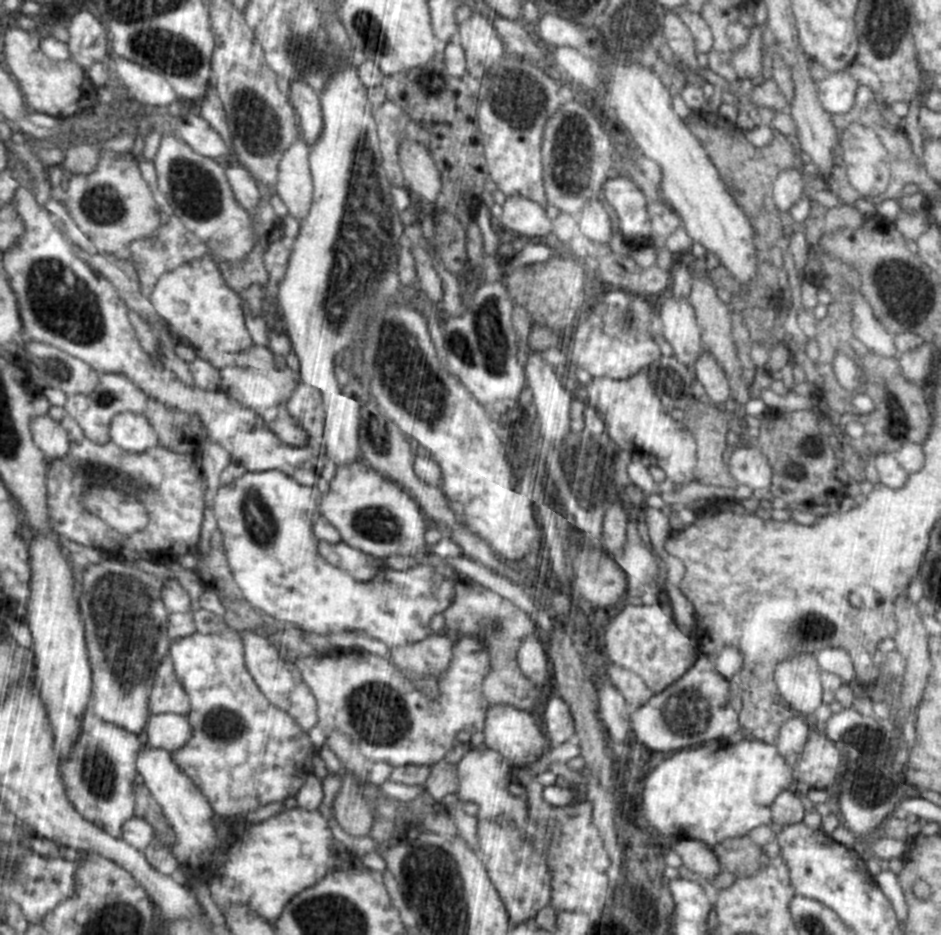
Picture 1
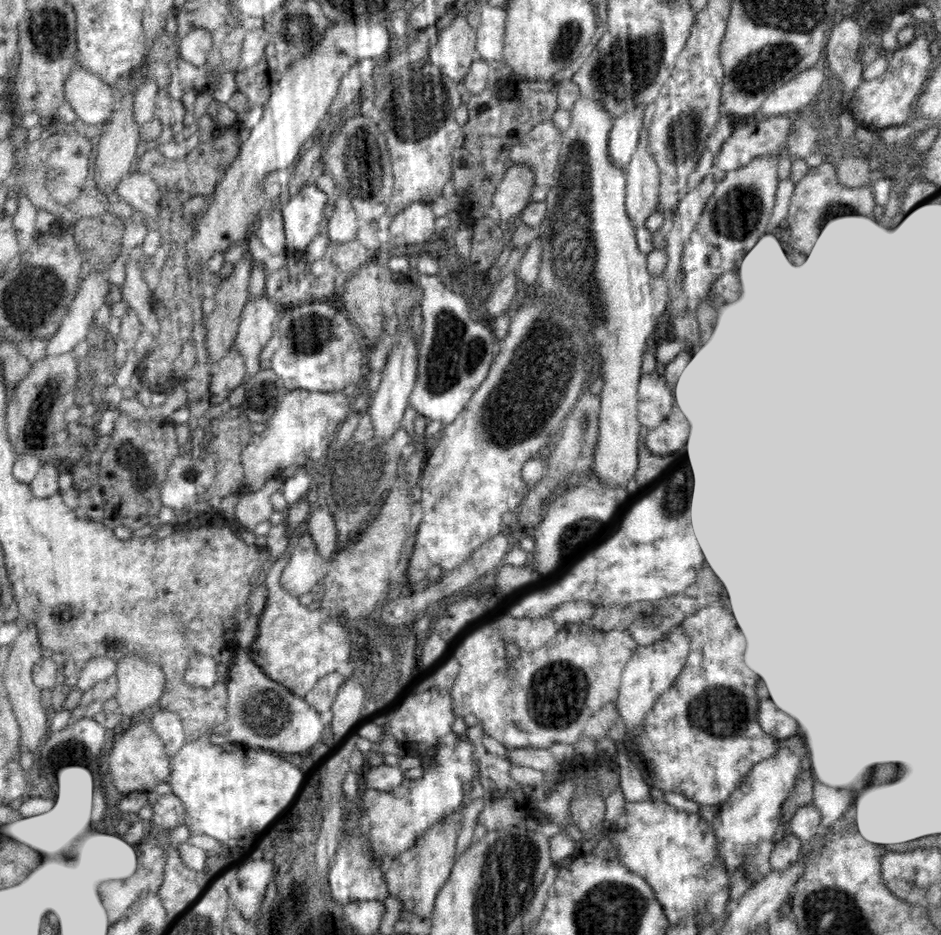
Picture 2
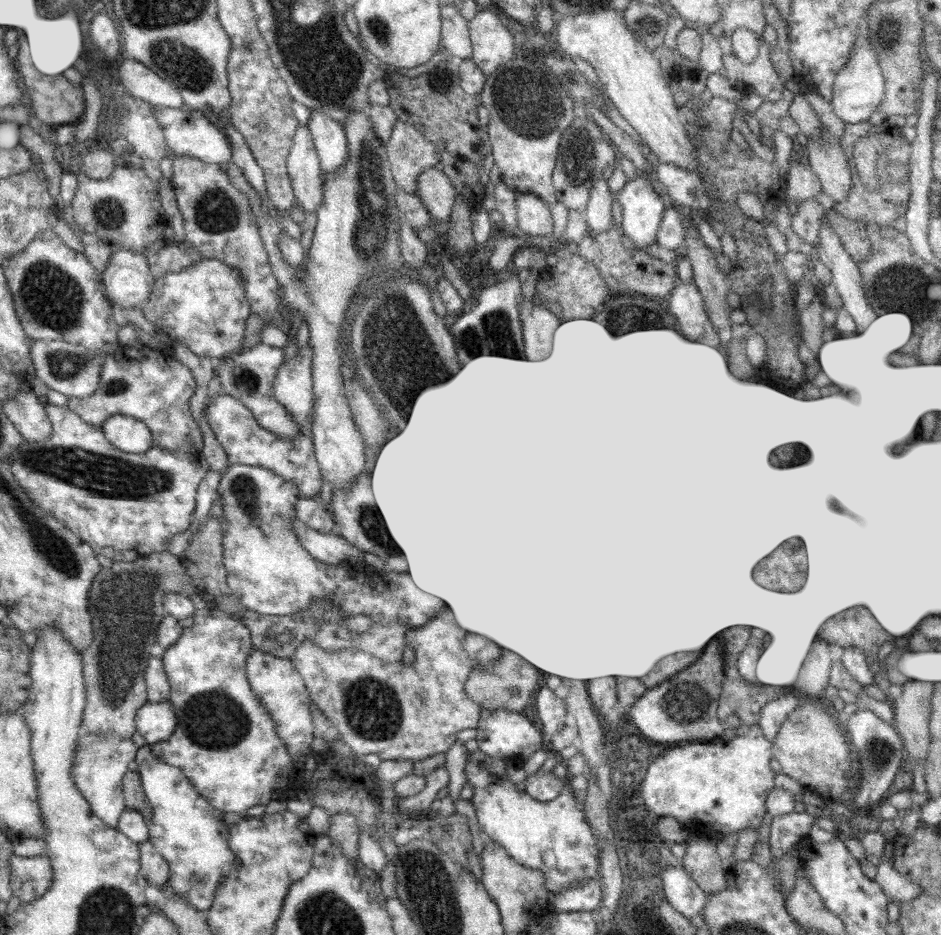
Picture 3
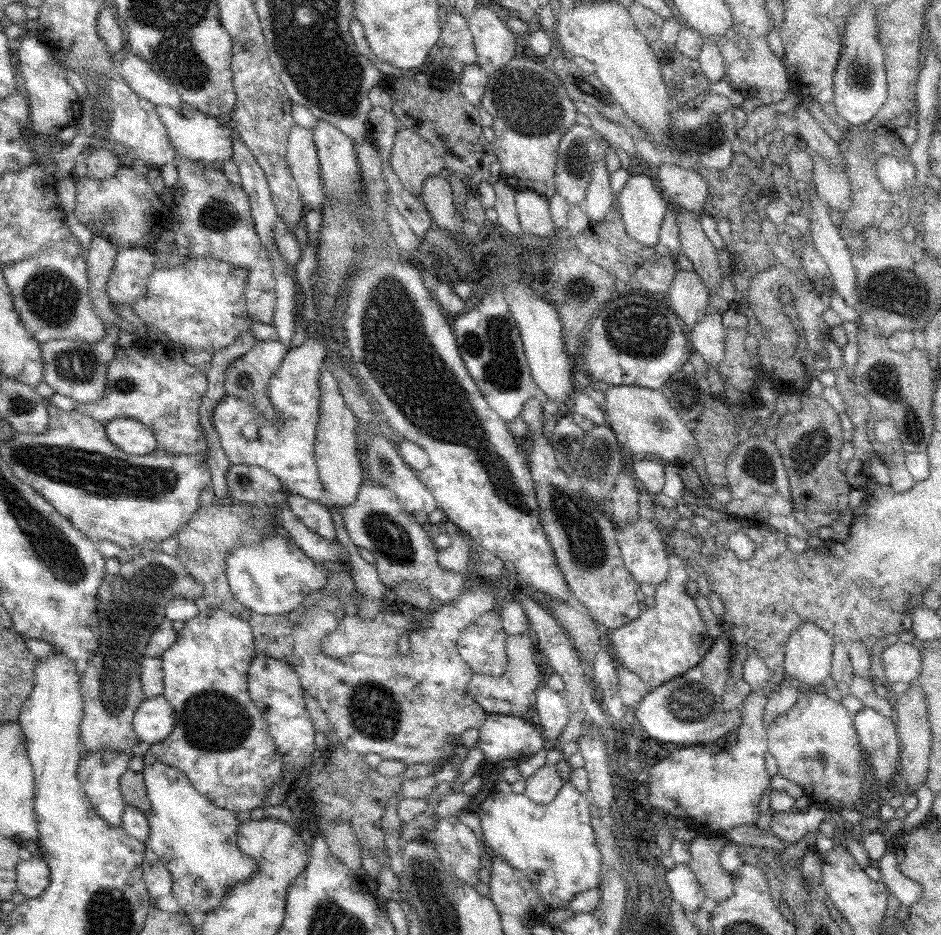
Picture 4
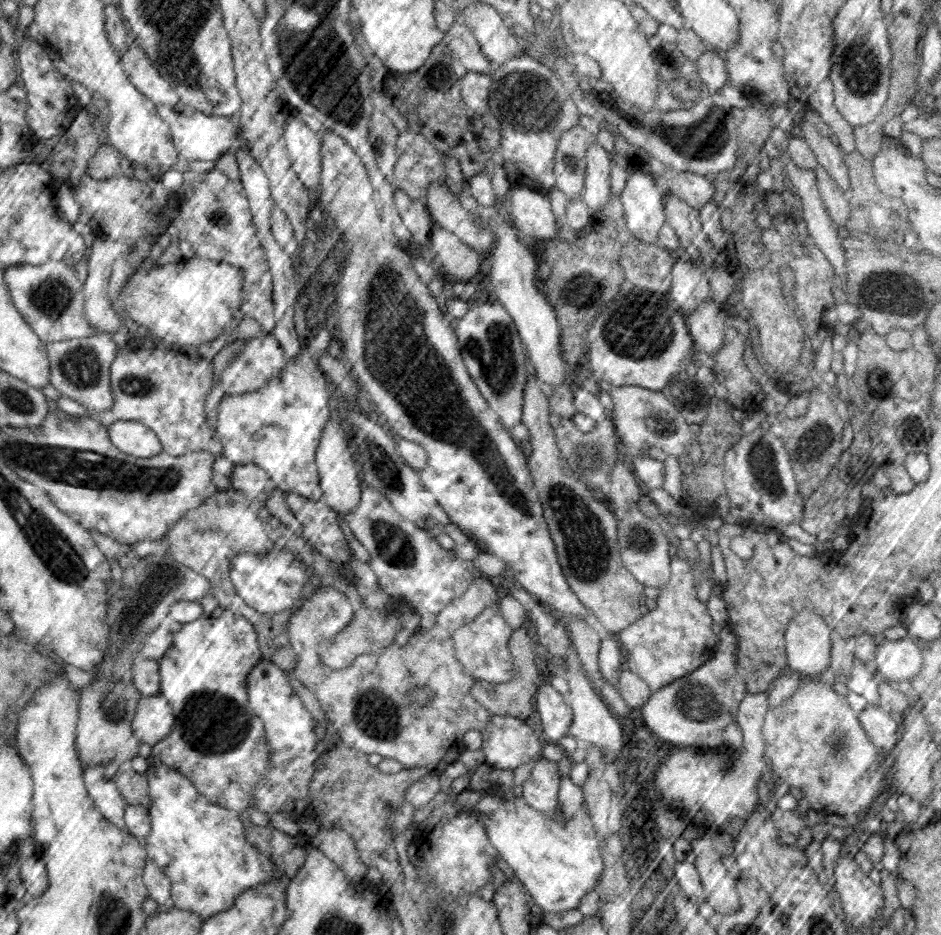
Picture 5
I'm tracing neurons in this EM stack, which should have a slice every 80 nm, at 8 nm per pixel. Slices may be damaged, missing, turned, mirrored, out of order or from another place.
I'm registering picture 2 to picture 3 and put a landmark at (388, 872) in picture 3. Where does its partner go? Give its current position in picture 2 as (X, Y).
(545, 864)

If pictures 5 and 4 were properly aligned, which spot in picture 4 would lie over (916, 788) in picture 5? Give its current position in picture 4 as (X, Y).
(916, 788)

